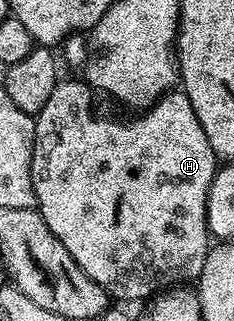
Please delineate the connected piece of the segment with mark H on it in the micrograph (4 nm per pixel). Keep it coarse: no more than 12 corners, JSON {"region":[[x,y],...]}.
{"region":[[57,82],[36,207],[113,300],[199,280],[218,160],[173,89]]}

